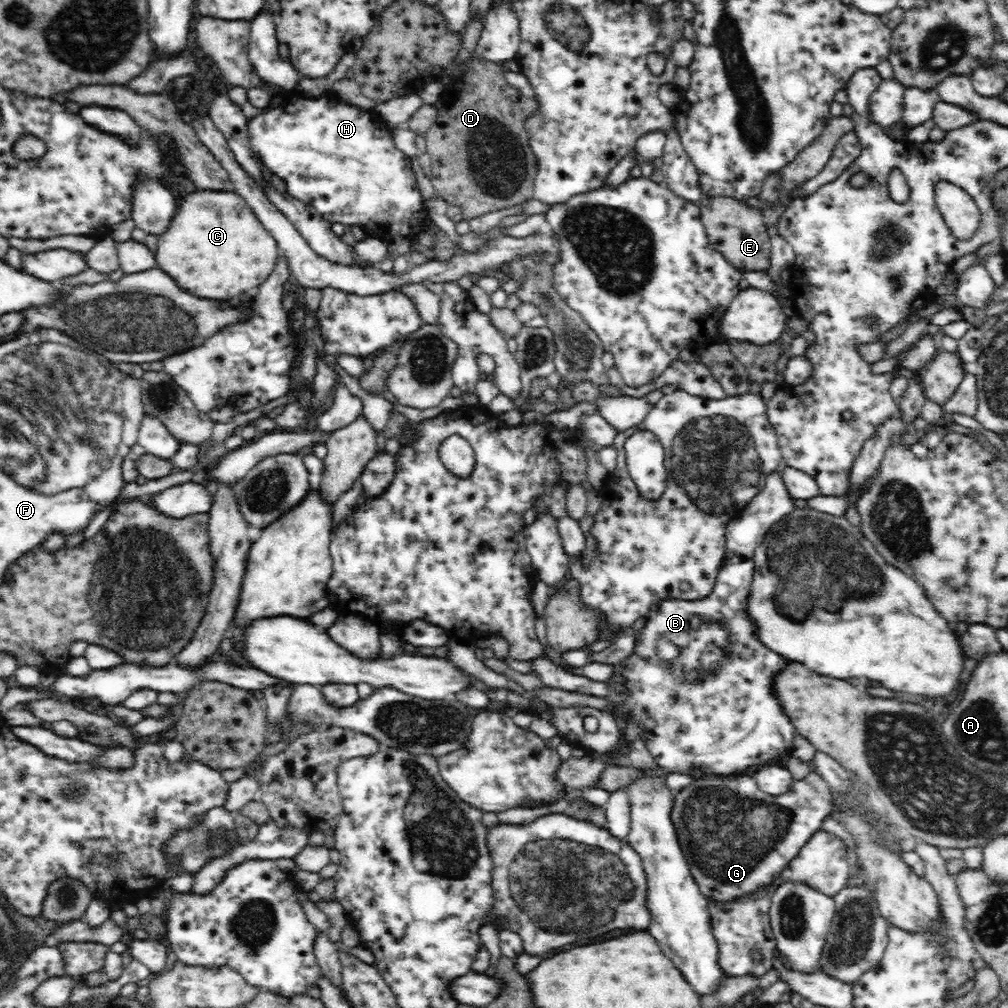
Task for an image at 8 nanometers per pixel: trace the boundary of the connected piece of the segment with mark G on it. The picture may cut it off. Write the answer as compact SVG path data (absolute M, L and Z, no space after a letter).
M814 770L803 780L795 780L791 785L790 791L780 796L771 796L761 792L757 788L754 778L748 776L748 774L744 774L744 776L710 776L710 778L696 780L696 782L694 782L692 786L688 786L688 788L682 788L682 790L676 794L676 802L674 802L673 809L671 810L672 821L674 821L674 830L676 830L678 834L679 845L686 857L694 880L696 880L699 888L701 888L701 894L708 900L712 899L718 902L727 902L742 898L745 895L752 895L758 890L762 890L762 886L770 885L770 882L773 882L774 878L777 878L778 874L781 874L784 866L786 866L792 858L798 856L798 852L800 852L802 846L804 846L816 832L821 831L823 821L827 817L832 818L831 812L834 806L832 798L834 797L832 797L830 786L824 781L824 778L814 772Z

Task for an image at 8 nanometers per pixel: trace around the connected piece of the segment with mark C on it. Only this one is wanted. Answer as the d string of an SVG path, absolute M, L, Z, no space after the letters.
M198 190L185 195L181 204L170 228L157 236L155 257L158 258L158 268L170 274L176 282L182 282L186 290L194 290L194 294L202 294L206 299L230 300L256 291L272 274L280 256L274 237L262 226L246 201L234 191Z

